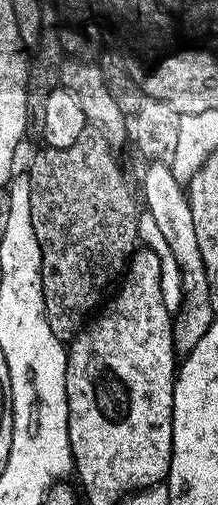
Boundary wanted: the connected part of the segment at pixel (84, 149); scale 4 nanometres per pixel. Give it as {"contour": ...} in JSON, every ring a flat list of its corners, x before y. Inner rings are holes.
{"contour":[[88,124,84,132,80,132,76,144,68,148,46,146,30,162,28,177,32,232,36,232,36,244,40,244,44,316,48,320,48,328,52,328,52,336,56,336,63,344,73,342,87,319,99,309,103,301,102,293,106,289,109,291,119,281,130,255,139,245,140,210,134,207,136,194,130,191,130,182,114,154,117,154,115,147,110,145,102,129]]}

